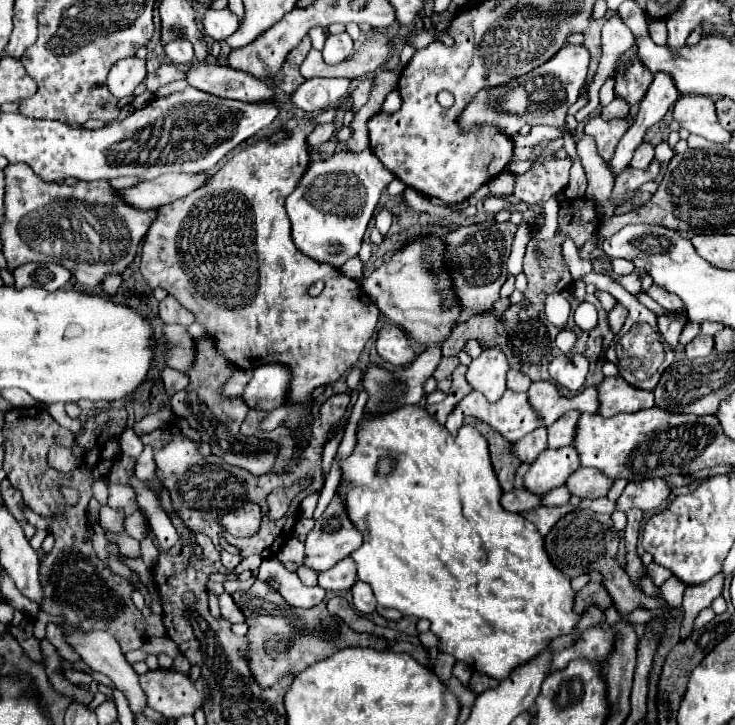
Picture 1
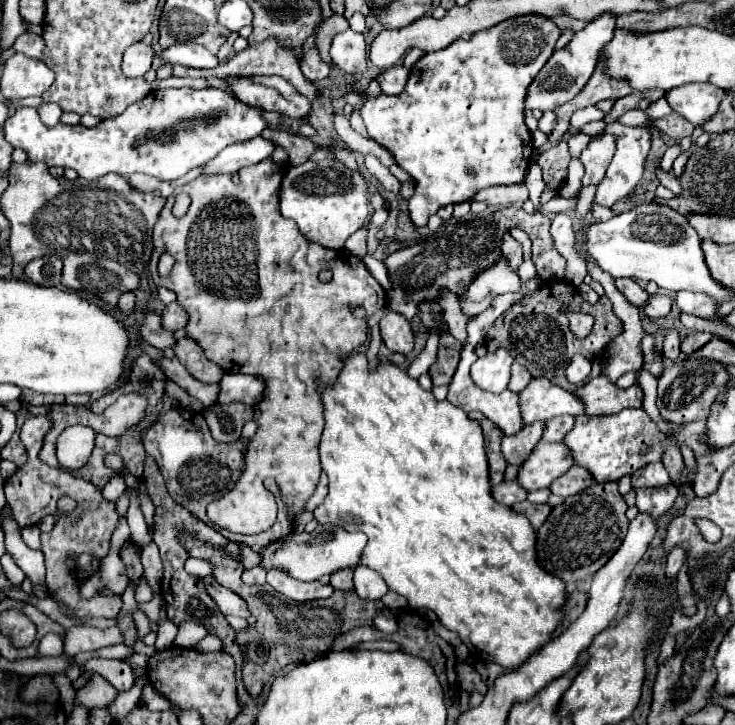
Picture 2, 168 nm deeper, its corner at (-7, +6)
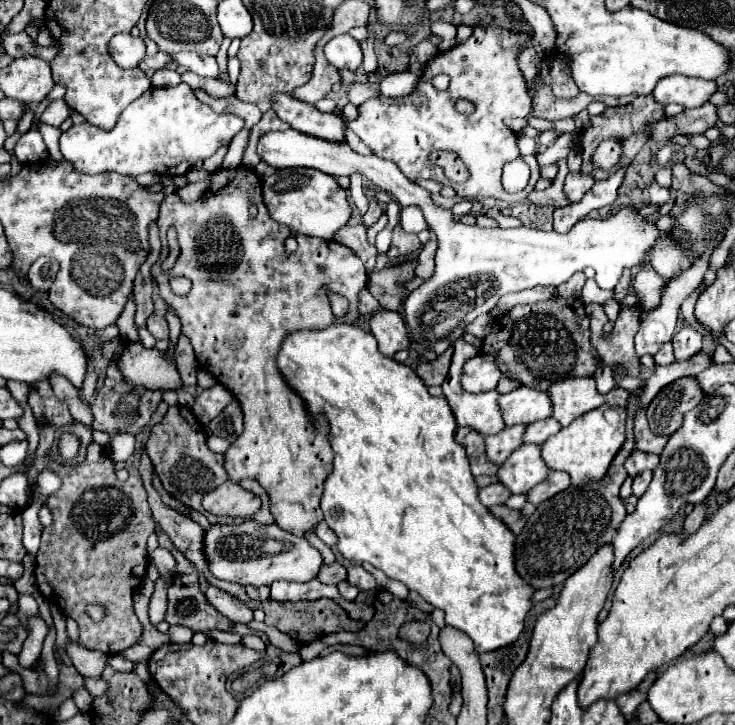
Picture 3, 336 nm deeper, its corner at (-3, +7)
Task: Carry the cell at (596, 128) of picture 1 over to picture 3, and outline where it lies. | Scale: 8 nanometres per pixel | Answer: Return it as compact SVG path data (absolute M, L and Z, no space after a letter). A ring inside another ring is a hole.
M570 172L564 182L564 196L574 204L582 200L582 196L592 188L594 178L592 174L582 174L582 172Z

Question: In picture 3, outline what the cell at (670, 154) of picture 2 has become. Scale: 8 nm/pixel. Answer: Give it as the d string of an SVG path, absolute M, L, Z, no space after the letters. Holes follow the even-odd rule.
M658 184L650 186L650 204L656 204L656 206L662 206L662 204L664 204L664 202L668 202L670 198L672 198L670 190L664 190L664 188L660 188Z

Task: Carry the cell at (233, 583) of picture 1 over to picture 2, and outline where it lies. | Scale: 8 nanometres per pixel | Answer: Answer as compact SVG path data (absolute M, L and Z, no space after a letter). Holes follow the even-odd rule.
M256 565L252 569L246 569L242 573L242 581L248 583L248 585L264 585L266 583L266 569L260 567L260 565Z

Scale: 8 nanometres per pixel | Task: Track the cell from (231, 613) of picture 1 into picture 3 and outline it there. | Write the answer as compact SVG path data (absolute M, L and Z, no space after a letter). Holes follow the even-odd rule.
M208 586L208 592L206 592L206 598L208 602L220 612L224 614L226 618L230 618L232 622L242 622L242 624L248 624L252 622L252 610L248 606L244 606L240 600L236 600L234 596L230 596L228 592L222 592L214 586Z

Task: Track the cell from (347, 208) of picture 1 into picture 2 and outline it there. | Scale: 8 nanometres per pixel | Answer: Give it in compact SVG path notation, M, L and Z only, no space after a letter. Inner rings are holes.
M306 161L302 165L290 167L284 175L282 181L282 191L280 191L280 213L288 219L294 219L300 233L314 243L324 245L326 249L344 249L346 239L362 229L368 221L368 207L370 207L370 181L354 169L348 169L340 161Z

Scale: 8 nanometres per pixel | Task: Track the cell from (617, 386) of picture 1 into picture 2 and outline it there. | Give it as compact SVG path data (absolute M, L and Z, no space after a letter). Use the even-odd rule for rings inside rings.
M598 375L588 381L576 395L584 401L588 415L612 415L626 407L642 407L644 391L640 385L632 385L628 389L620 389L606 375Z

